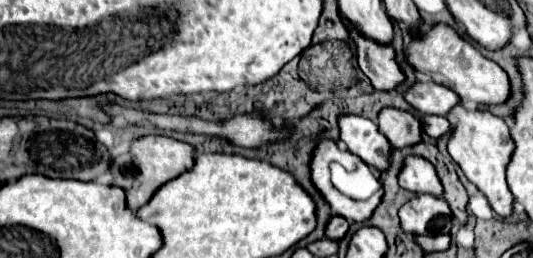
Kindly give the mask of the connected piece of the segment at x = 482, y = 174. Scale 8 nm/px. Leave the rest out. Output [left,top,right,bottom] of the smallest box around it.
[447,102,513,216]

